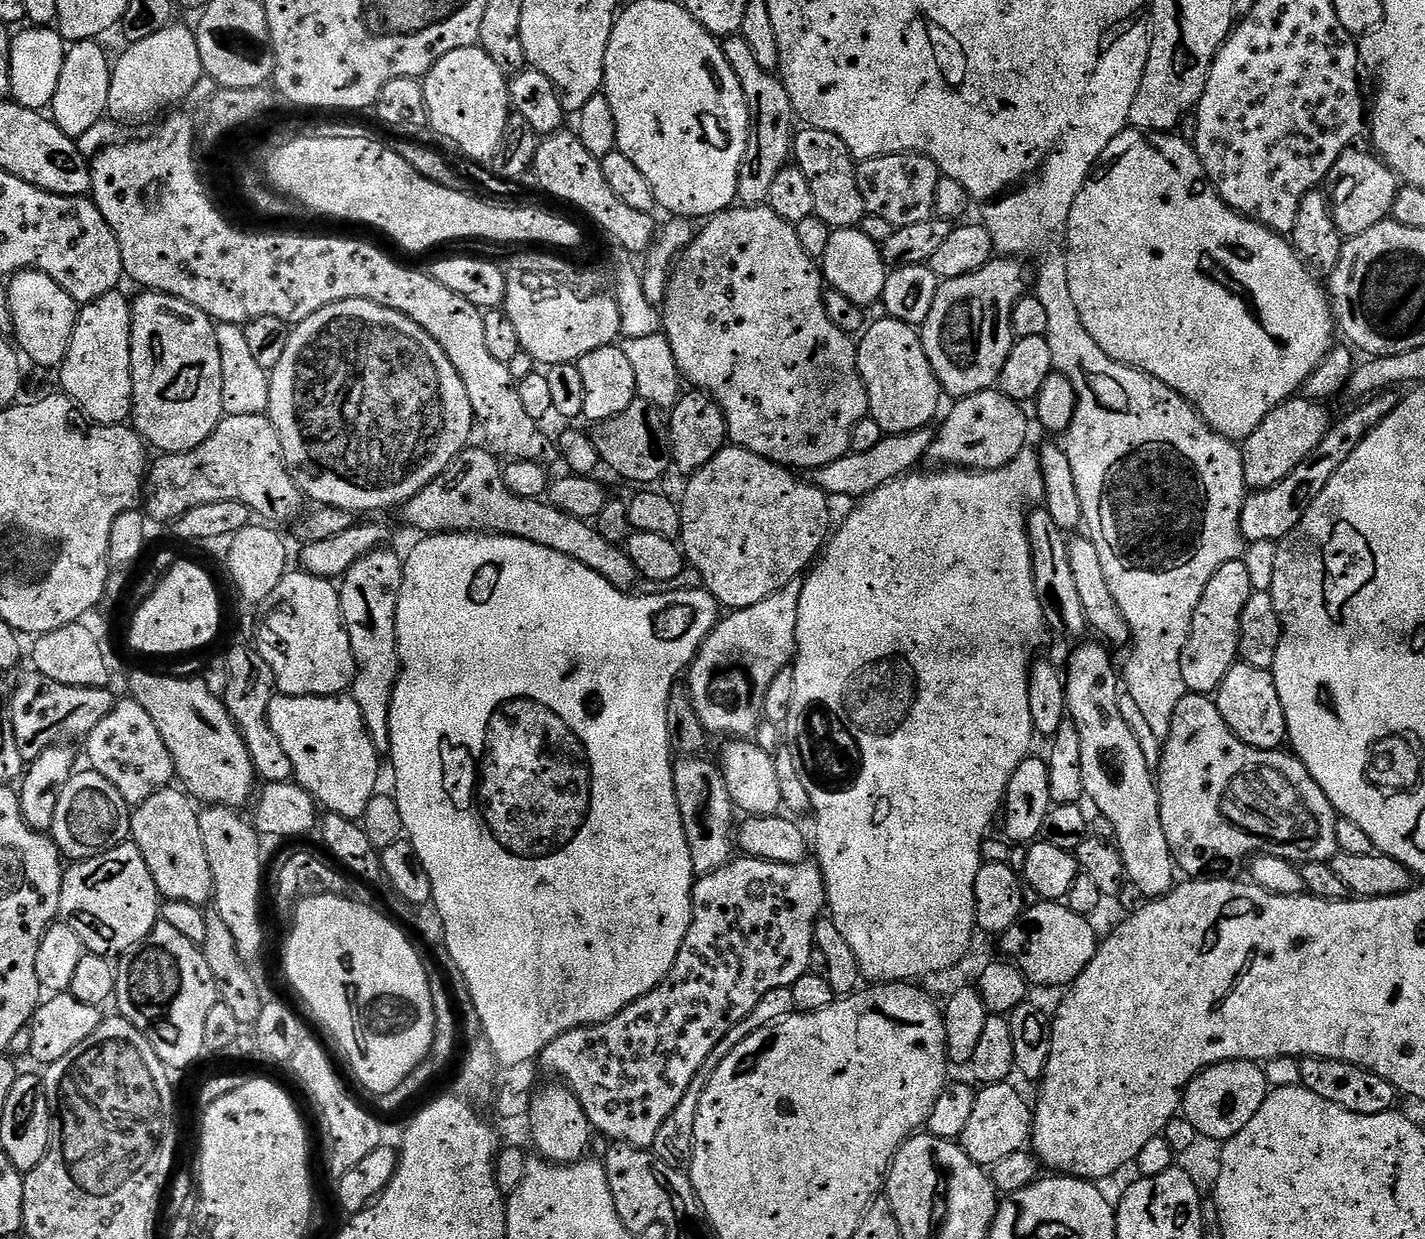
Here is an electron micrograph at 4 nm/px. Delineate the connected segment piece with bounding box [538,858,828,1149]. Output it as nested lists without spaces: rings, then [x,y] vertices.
[[[744,858],[740,859],[741,861],[739,859],[729,860],[726,866],[722,866],[722,870],[714,870],[714,874],[699,877],[693,883],[690,930],[686,930],[682,950],[678,950],[678,958],[674,962],[670,974],[666,974],[664,981],[658,986],[654,986],[654,990],[650,990],[650,994],[638,998],[638,1002],[630,1002],[630,1006],[626,1006],[626,1010],[614,1014],[614,1018],[601,1024],[591,1024],[585,1028],[570,1030],[566,1034],[554,1038],[554,1042],[550,1042],[550,1046],[546,1046],[546,1050],[542,1050],[539,1054],[538,1064],[541,1064],[552,1075],[549,1077],[559,1078],[576,1095],[593,1129],[608,1141],[629,1144],[635,1148],[651,1149],[662,1122],[666,1122],[666,1118],[670,1118],[670,1114],[674,1114],[674,1106],[678,1106],[678,1102],[682,1102],[682,1094],[686,1094],[690,1082],[694,1082],[694,1074],[698,1074],[698,1070],[702,1070],[702,1062],[706,1062],[706,1058],[710,1058],[714,1046],[718,1046],[718,1042],[722,1042],[722,1038],[726,1038],[726,1034],[730,1034],[730,1030],[734,1030],[734,1026],[738,1026],[738,1022],[742,1022],[742,1018],[746,1018],[746,1014],[750,1014],[750,1010],[754,1010],[754,1006],[758,1006],[758,1002],[762,1002],[762,998],[766,998],[766,994],[770,994],[770,990],[791,988],[794,982],[798,982],[798,978],[802,978],[809,971],[810,954],[814,947],[814,926],[817,920],[821,919],[828,903],[828,895],[824,889],[824,875],[820,873],[819,864],[812,858],[804,859],[801,864],[779,864],[755,858]]]

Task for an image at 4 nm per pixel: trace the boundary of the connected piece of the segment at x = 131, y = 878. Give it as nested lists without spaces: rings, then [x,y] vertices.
[[[125,842],[98,854],[89,860],[73,863],[65,871],[62,890],[60,891],[59,919],[82,938],[85,949],[93,956],[119,958],[131,950],[135,944],[141,944],[150,934],[150,930],[161,919],[162,897],[156,889],[154,878],[150,878],[150,869],[146,866],[146,858],[142,858],[142,850],[131,842]]]

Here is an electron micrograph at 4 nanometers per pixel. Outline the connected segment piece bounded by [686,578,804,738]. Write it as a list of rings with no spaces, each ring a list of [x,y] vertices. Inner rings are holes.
[[[797,578],[786,582],[786,586],[782,586],[782,590],[774,590],[774,594],[770,594],[770,598],[762,598],[762,602],[754,602],[754,606],[746,606],[729,611],[714,626],[714,630],[704,639],[704,645],[697,652],[692,663],[686,669],[686,687],[688,696],[692,700],[694,710],[698,710],[698,718],[702,722],[702,726],[713,737],[724,736],[723,738],[748,738],[755,733],[764,715],[764,699],[766,698],[766,690],[770,690],[770,682],[774,682],[774,678],[778,676],[783,668],[789,667],[793,663],[796,655],[796,631],[798,630],[798,602],[802,598],[803,579]]]

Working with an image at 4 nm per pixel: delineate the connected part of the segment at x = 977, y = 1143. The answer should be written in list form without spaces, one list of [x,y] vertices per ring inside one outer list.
[[[1011,1083],[990,1084],[981,1087],[976,1093],[976,1101],[974,1102],[974,1110],[970,1114],[970,1126],[966,1126],[966,1130],[961,1134],[958,1141],[961,1148],[968,1152],[969,1158],[974,1163],[981,1166],[991,1166],[997,1164],[1002,1158],[1015,1152],[1025,1151],[1026,1145],[1032,1139],[1032,1113],[1033,1109],[1026,1101],[1020,1097],[1020,1092],[1016,1088],[1011,1088]]]

